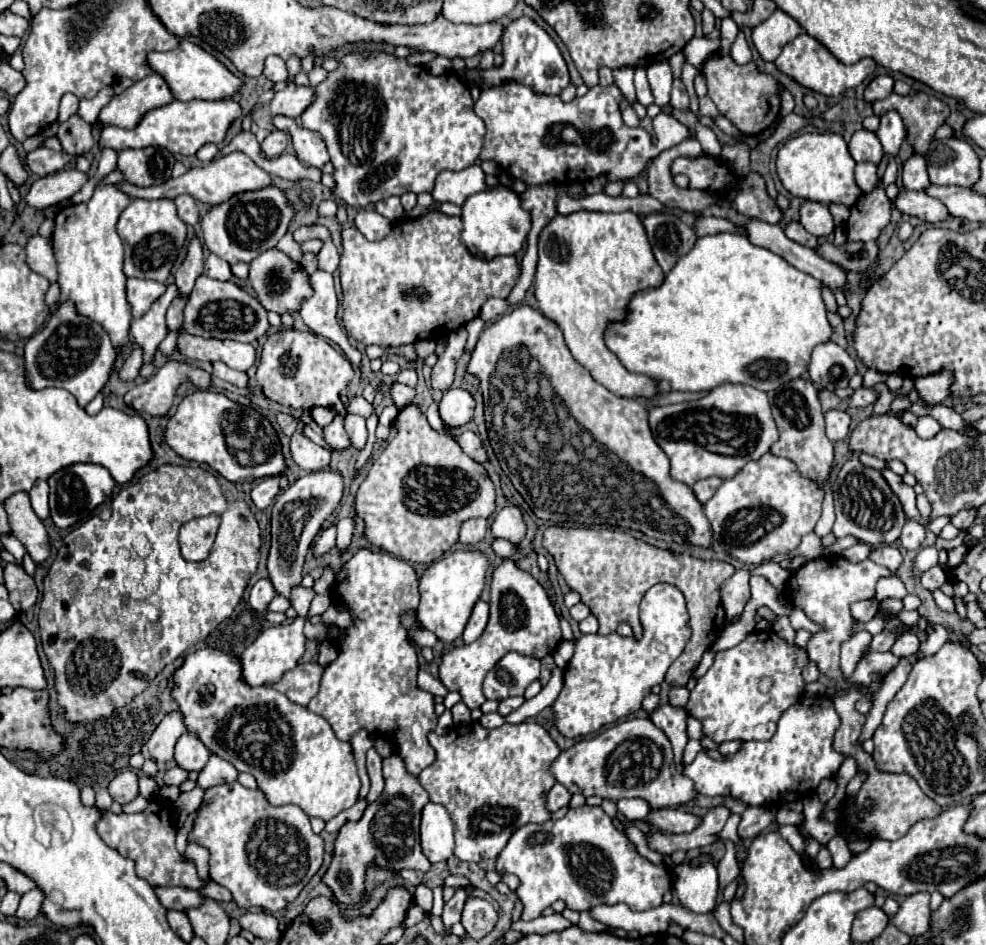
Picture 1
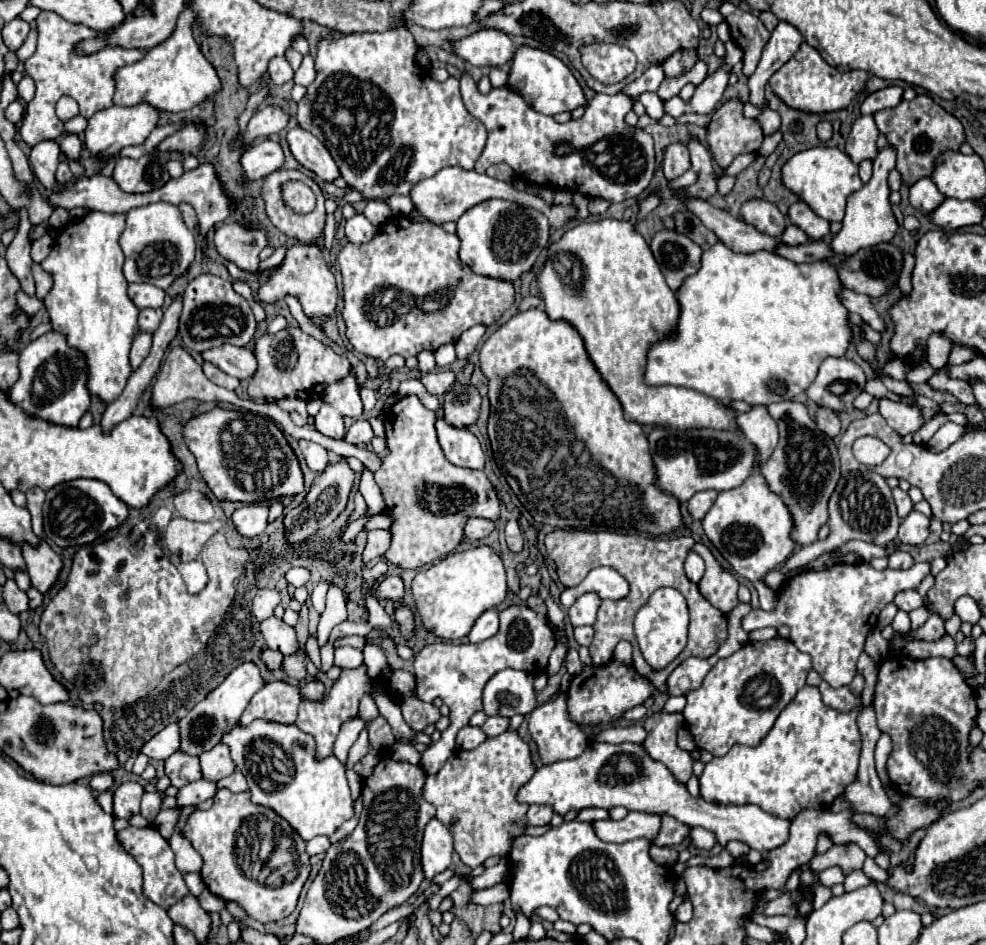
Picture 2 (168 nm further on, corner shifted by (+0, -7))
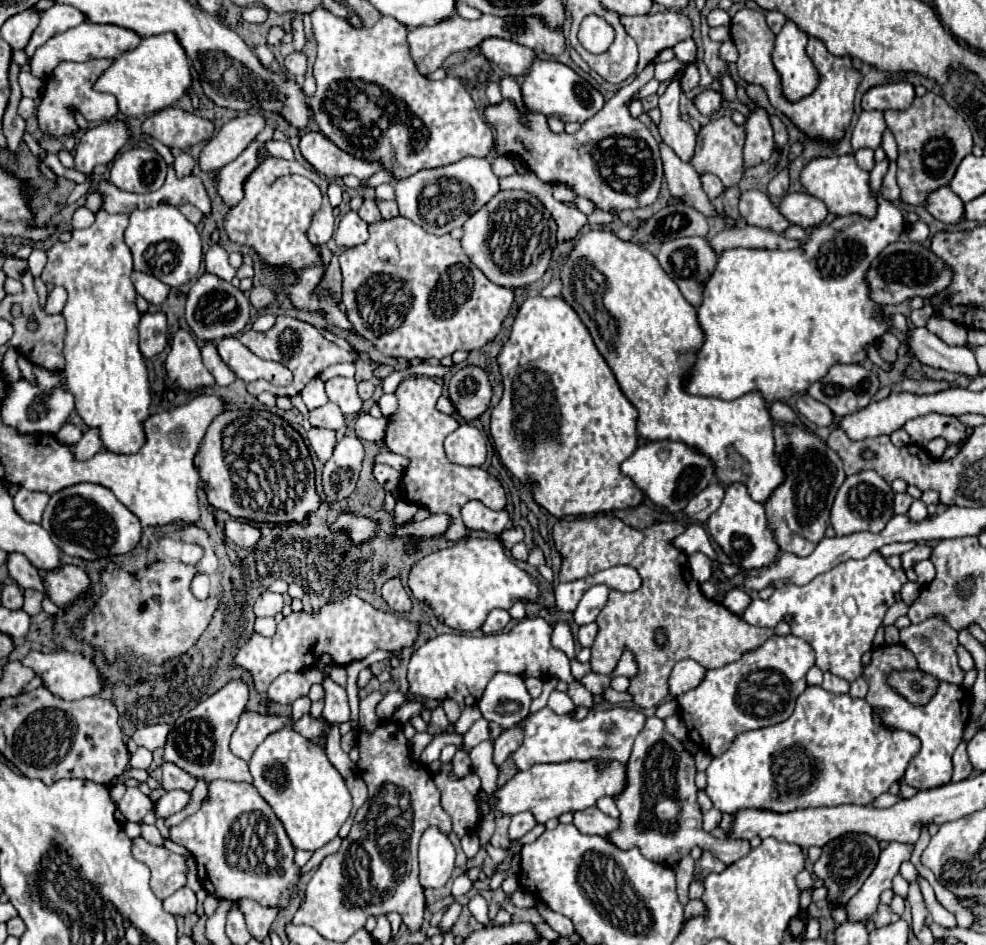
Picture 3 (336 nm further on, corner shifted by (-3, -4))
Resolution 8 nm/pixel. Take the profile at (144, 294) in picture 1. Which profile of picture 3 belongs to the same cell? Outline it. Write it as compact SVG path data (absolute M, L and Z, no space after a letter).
M133 272L131 280L133 280L137 294L143 296L149 304L161 306L167 300L169 286L163 284L161 280L157 280L155 276L149 276L149 274L143 274L143 272Z

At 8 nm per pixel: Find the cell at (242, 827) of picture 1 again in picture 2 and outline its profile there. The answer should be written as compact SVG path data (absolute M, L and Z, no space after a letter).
M218 789L214 795L214 805L208 811L194 811L186 825L182 827L182 835L190 841L190 845L202 855L202 881L204 885L224 901L236 901L242 905L248 915L260 923L272 923L286 919L294 909L302 885L310 875L310 857L306 855L306 843L292 831L292 827L276 815L272 809L256 805L250 801L250 791L232 793L228 789Z

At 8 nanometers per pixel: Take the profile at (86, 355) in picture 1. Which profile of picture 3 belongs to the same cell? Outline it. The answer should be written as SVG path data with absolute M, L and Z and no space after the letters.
M33 364L33 374L35 382L21 378L9 384L7 396L1 402L1 418L7 426L13 426L23 434L33 434L33 432L55 434L75 410L75 400L63 388L63 372L51 372L47 368L39 368L37 364Z

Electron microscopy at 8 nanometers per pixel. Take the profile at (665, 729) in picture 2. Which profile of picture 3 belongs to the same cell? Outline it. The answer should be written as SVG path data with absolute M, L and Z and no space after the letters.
M649 716L643 730L635 738L633 754L627 762L627 786L623 794L615 798L621 812L621 828L607 838L623 850L637 846L645 858L667 866L687 856L693 846L709 850L727 866L747 856L751 850L747 840L713 838L701 828L695 772L693 756L665 730L665 722L661 718Z

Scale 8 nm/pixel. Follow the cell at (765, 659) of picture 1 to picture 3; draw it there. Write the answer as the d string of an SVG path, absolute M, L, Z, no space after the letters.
M789 634L789 636L769 638L757 650L745 652L739 660L735 660L735 662L719 668L719 670L707 670L705 680L697 688L685 692L683 696L677 696L679 714L681 714L681 720L687 726L689 738L699 748L709 750L711 756L719 756L733 744L733 740L739 732L757 730L757 728L779 724L779 722L787 720L791 716L793 708L795 708L797 696L807 688L805 674L813 664L815 664L813 648L805 640L799 640L797 636Z

